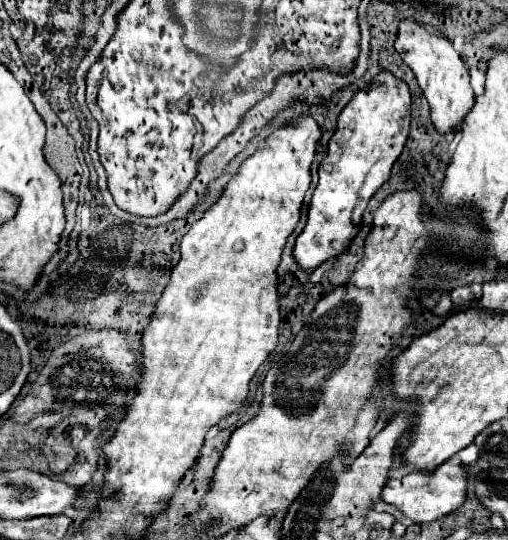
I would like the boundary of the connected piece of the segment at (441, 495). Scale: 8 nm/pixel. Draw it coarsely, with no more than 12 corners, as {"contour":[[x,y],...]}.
{"contour":[[463,463],[389,479],[381,499],[411,523],[431,523],[463,505]]}

